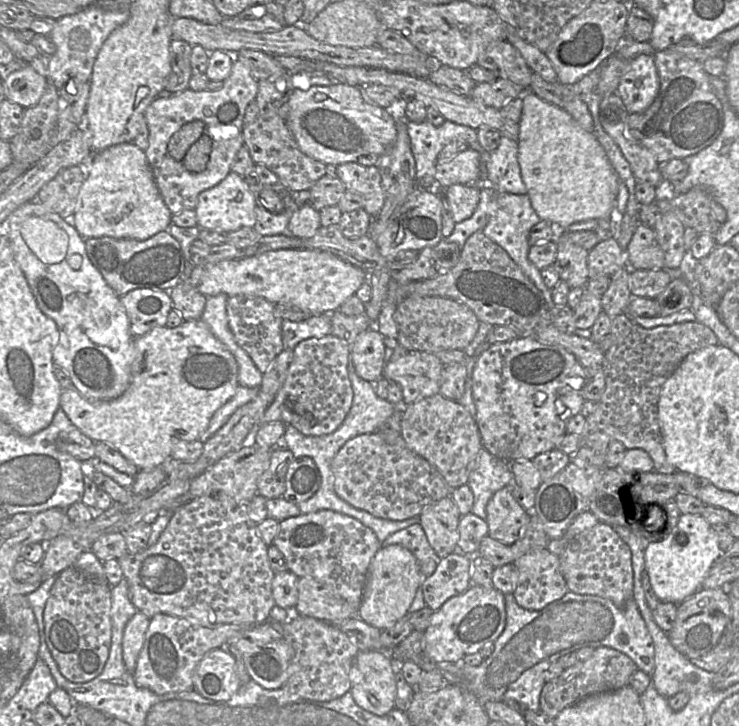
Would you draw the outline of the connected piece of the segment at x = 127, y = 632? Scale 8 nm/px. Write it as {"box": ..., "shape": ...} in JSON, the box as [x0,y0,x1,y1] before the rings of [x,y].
{"box":[123,610,150,672],"shape":[[[138,610],[128,621],[123,633],[123,660],[126,668],[134,672],[138,655],[143,647],[150,617]]]}

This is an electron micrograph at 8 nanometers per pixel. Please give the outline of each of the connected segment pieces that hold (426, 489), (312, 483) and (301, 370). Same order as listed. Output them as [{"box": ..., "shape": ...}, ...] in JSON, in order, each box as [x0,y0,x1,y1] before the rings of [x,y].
[{"box":[331,428,453,521],"shape":[[[389,428],[348,440],[333,458],[331,470],[335,492],[342,500],[354,508],[387,520],[402,521],[419,516],[425,506],[451,496],[453,491],[435,467],[407,447],[401,432]]]},{"box":[283,457,321,505],"shape":[[[309,457],[294,459],[289,465],[283,498],[296,505],[311,498],[320,488],[321,475]]]},{"box":[259,335,353,436],"shape":[[[326,335],[299,342],[292,353],[286,379],[259,425],[278,421],[292,425],[306,436],[330,434],[341,426],[353,402],[348,375],[350,345],[334,335]]]}]

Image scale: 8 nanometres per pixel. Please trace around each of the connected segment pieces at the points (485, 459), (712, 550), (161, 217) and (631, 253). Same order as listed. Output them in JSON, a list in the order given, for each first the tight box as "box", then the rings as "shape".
[{"box":[468,447,516,521],"shape":[[[483,447],[476,467],[469,475],[468,485],[474,495],[471,512],[485,521],[486,506],[493,494],[504,487],[516,485],[509,463],[509,461],[494,456]]]},{"box":[645,514,723,604],"shape":[[[681,514],[672,530],[645,550],[645,570],[661,602],[681,604],[702,589],[710,568],[723,552],[714,527],[700,514]]]},{"box":[72,142,172,241],"shape":[[[132,142],[120,143],[97,153],[91,152],[90,157],[82,164],[88,167],[88,172],[85,173],[85,179],[78,194],[72,225],[84,239],[108,236],[142,241],[161,231],[168,231],[172,223],[172,214],[159,192],[143,150]]]},{"box":[626,223,664,270],"shape":[[[639,223],[626,251],[626,264],[631,270],[658,270],[664,268],[664,253],[654,230]]]}]

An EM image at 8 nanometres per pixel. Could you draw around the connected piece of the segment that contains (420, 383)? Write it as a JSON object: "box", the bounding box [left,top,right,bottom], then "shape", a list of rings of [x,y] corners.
{"box":[383,344,445,405],"shape":[[[399,344],[393,350],[388,363],[384,366],[383,378],[394,381],[401,387],[403,403],[409,405],[419,399],[439,393],[444,367],[445,365],[435,354],[426,351],[408,350]]]}

